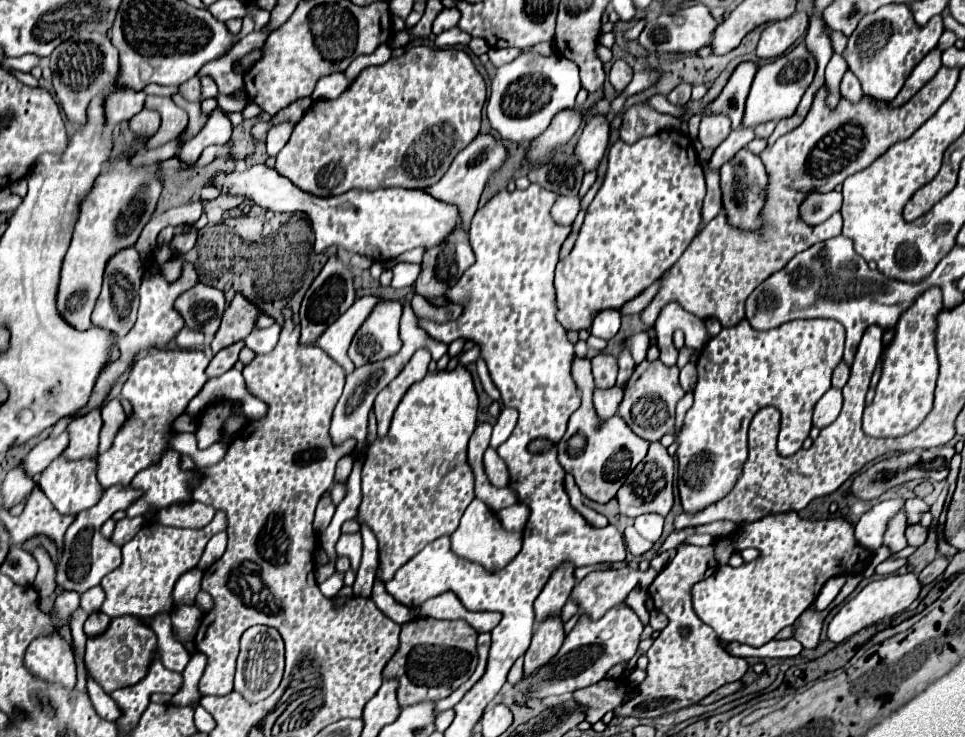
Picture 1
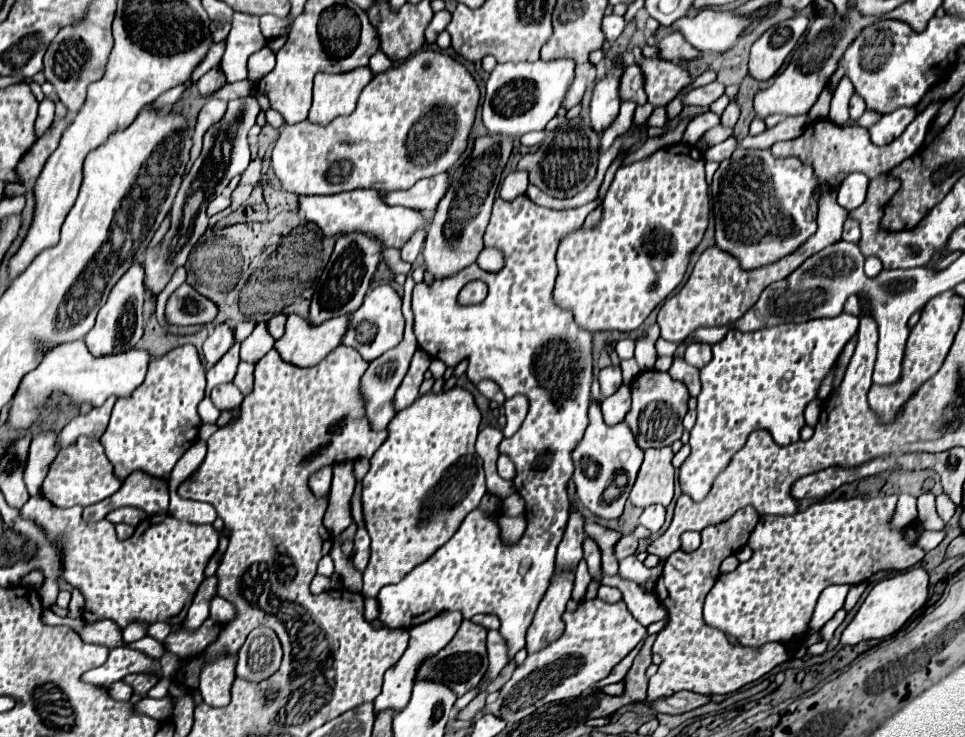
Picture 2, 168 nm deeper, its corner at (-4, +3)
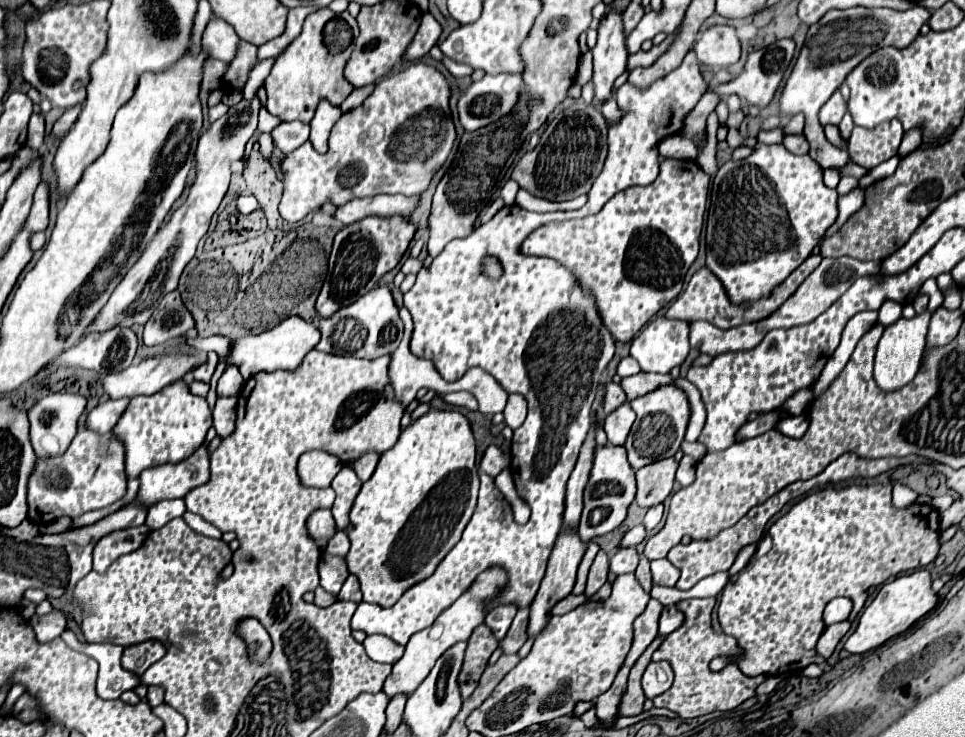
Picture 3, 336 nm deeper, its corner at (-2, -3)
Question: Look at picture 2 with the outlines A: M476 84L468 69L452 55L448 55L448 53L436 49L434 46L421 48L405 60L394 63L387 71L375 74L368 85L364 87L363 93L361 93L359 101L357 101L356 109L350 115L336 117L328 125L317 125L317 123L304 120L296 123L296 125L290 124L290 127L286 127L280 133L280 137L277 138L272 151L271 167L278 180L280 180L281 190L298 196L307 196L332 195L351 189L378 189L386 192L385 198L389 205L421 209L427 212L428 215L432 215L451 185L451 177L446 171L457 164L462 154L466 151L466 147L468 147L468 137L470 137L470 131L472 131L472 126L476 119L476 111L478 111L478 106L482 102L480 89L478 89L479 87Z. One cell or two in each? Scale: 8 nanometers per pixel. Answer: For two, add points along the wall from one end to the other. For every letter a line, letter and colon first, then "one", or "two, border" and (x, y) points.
A: two, border (445, 172), (420, 178), (405, 189), (390, 190), (386, 193)

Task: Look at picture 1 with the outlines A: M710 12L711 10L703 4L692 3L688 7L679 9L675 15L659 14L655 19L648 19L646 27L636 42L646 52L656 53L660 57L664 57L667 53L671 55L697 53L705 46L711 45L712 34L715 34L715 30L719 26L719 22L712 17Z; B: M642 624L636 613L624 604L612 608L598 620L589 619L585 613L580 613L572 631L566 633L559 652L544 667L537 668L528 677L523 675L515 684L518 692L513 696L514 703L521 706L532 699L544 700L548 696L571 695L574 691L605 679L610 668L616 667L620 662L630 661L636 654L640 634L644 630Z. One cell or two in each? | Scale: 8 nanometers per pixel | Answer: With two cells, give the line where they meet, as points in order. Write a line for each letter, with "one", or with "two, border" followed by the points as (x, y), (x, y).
A: one
B: one

